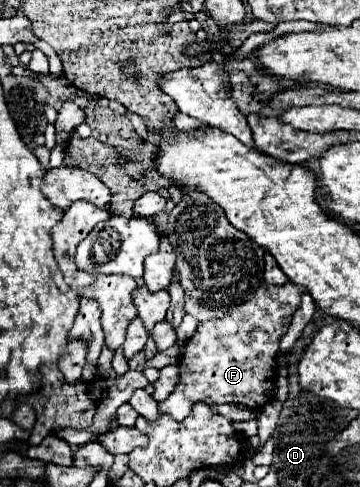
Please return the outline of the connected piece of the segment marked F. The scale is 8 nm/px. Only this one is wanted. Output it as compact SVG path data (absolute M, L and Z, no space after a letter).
M263 283L253 293L253 299L245 301L237 309L231 309L225 317L199 323L195 335L187 341L181 363L179 383L173 393L159 403L161 413L181 421L191 413L193 403L241 403L249 409L261 409L273 399L275 355L279 351L279 337L287 331L293 311L301 303L301 293L307 289L295 283L281 287Z

